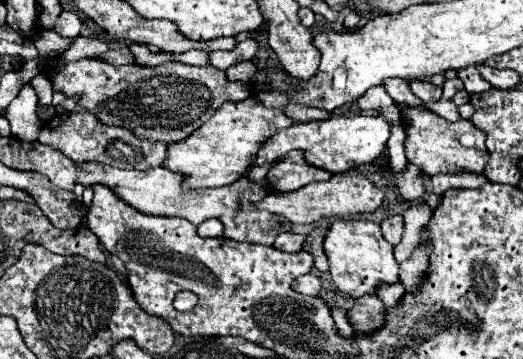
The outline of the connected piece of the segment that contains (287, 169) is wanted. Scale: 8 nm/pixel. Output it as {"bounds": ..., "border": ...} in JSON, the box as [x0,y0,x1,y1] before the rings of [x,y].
{"bounds":[267,151,331,191],"border":[[[290,151],[269,169],[267,183],[277,191],[297,191],[305,187],[309,181],[331,179],[329,171],[309,167],[298,152],[301,151]]]}

